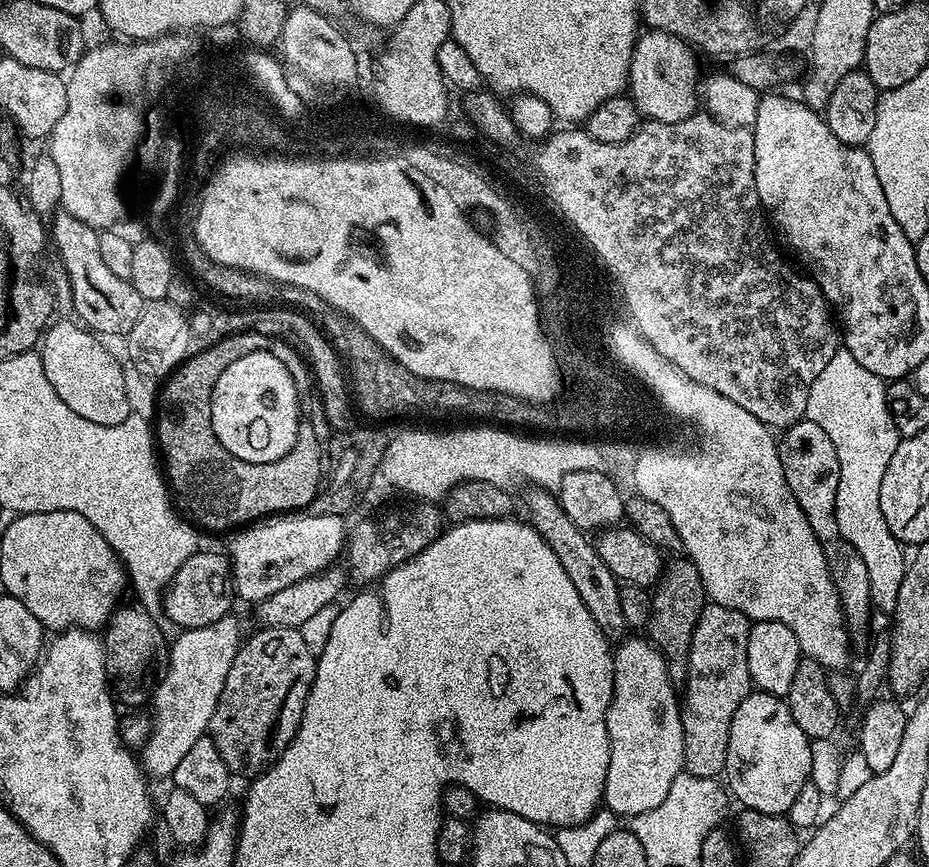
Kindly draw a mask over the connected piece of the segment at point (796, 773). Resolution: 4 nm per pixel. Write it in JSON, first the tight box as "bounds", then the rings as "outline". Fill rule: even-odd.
{"bounds":[722,690,811,816],"outline":[[[759,690],[749,692],[742,706],[734,710],[734,722],[730,722],[730,742],[722,773],[723,779],[728,779],[727,791],[736,795],[738,805],[744,808],[784,816],[794,806],[798,790],[809,783],[811,744],[798,722],[794,722],[787,699]]]}

